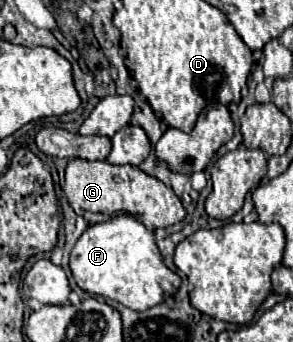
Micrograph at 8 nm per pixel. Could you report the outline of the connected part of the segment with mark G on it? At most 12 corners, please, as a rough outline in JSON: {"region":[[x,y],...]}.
{"region":[[71,158],[63,192],[89,224],[121,212],[149,230],[185,208],[137,166]]}

